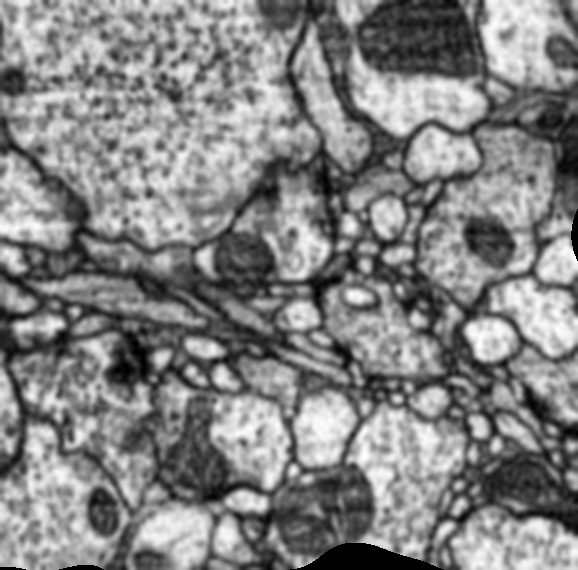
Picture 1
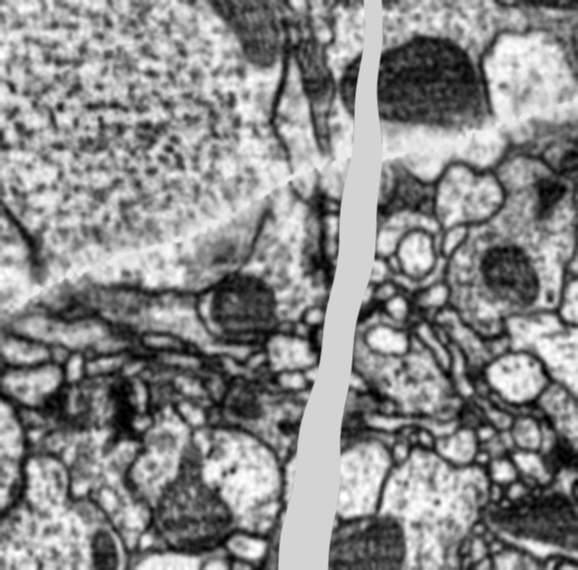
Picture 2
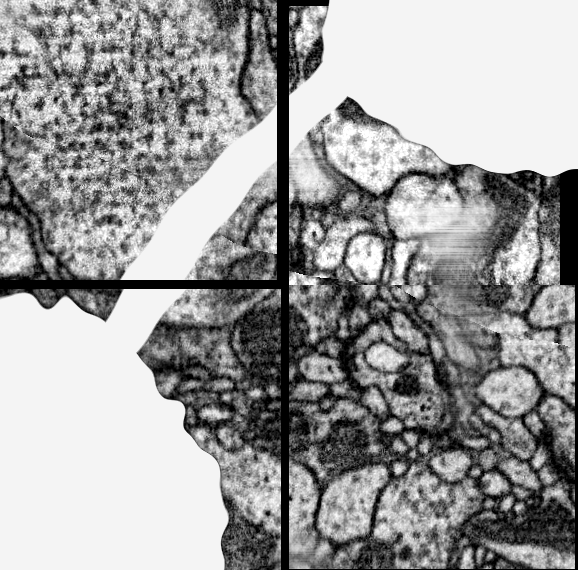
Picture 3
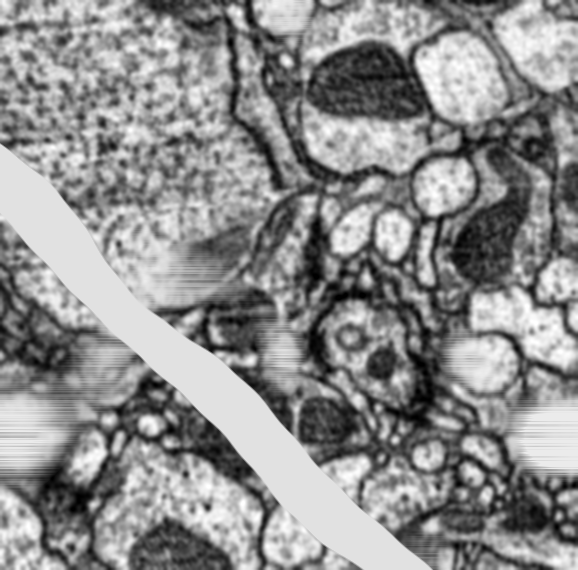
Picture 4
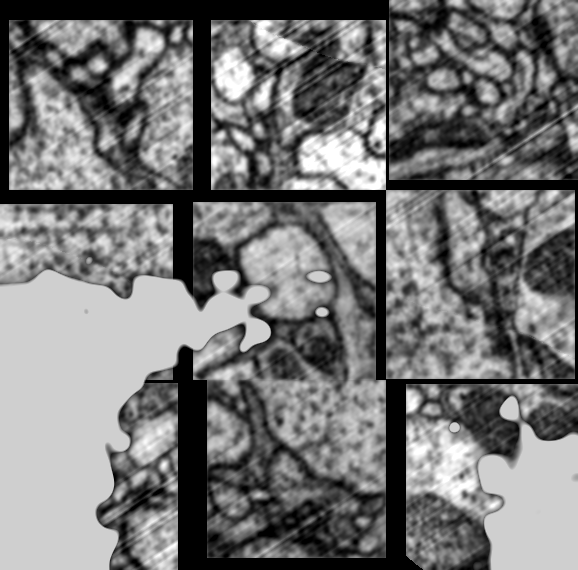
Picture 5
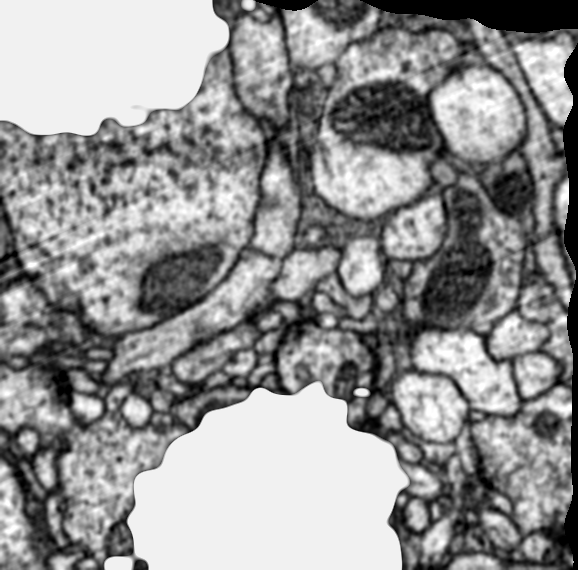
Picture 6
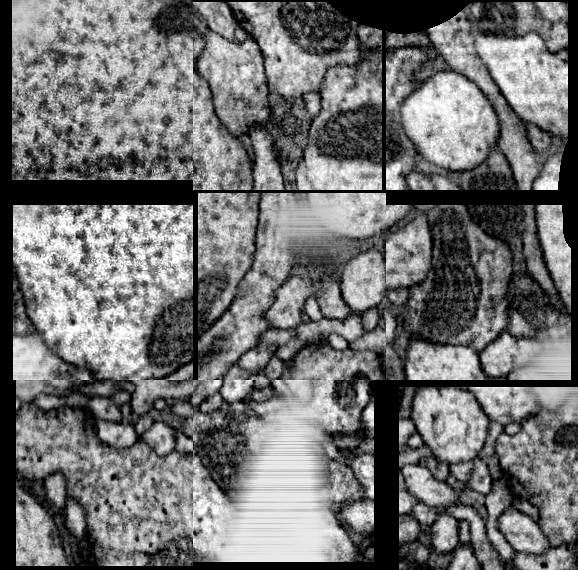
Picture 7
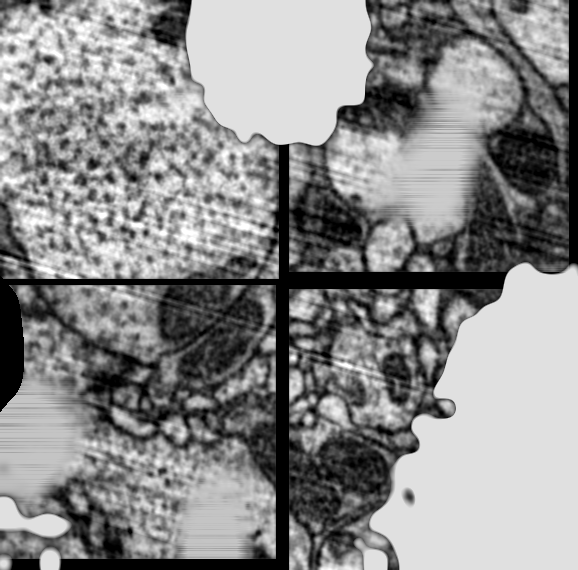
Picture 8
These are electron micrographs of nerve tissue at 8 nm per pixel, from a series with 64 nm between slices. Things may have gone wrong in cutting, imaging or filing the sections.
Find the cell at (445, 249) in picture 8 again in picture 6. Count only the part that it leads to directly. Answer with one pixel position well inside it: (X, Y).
(403, 268)

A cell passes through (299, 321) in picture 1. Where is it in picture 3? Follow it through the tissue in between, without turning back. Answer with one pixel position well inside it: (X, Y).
(316, 368)

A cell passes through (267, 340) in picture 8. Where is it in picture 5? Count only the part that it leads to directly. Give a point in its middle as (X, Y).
(120, 487)

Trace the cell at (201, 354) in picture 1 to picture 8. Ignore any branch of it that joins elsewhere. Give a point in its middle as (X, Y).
(174, 426)

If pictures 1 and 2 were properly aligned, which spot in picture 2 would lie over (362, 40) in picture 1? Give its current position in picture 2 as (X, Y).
(347, 88)

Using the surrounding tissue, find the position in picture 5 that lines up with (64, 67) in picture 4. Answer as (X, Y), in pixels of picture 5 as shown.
(87, 240)

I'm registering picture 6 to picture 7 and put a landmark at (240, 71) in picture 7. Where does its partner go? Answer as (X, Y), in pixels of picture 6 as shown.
(260, 45)

